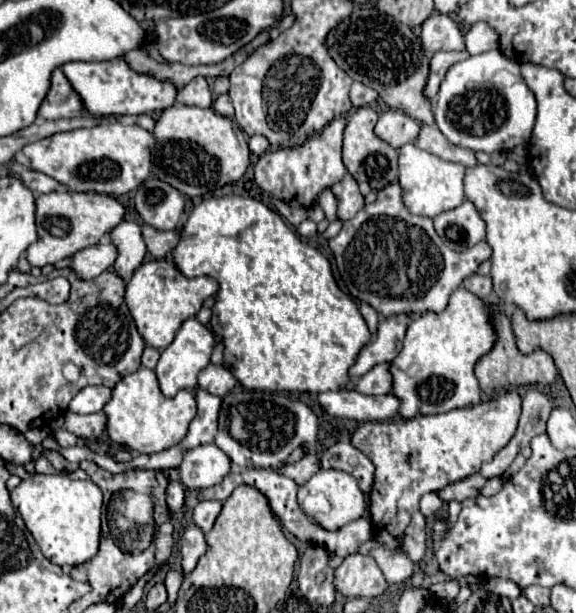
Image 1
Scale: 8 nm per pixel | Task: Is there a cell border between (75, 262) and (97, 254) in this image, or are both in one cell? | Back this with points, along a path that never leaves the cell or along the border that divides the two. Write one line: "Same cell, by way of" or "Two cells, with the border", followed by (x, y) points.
Same cell, by way of (85, 254)

